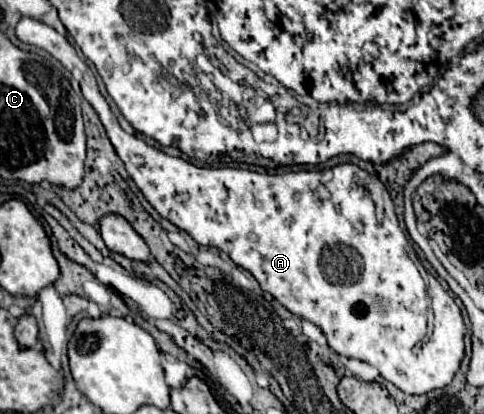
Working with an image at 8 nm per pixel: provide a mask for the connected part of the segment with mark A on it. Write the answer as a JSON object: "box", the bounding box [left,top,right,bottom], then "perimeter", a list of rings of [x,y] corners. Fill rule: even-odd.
{"box":[16,17,466,395],"perimeter":[[[22,17],[18,21],[16,37],[22,43],[48,51],[66,69],[70,69],[73,77],[80,79],[82,95],[98,113],[106,135],[116,149],[116,155],[160,217],[186,231],[198,245],[216,247],[228,253],[236,265],[250,271],[260,287],[278,303],[282,303],[292,315],[298,315],[320,327],[328,339],[328,345],[338,355],[370,363],[400,391],[408,395],[424,395],[450,385],[460,361],[464,359],[466,325],[462,313],[454,303],[453,296],[440,287],[437,278],[424,271],[414,247],[398,225],[392,199],[376,175],[370,175],[352,163],[336,165],[326,175],[320,175],[320,171],[288,171],[268,175],[234,167],[196,167],[184,159],[170,157],[154,147],[148,147],[134,135],[124,133],[108,103],[100,95],[94,73],[76,55],[66,37],[32,17]],[[320,181],[330,191],[328,201],[322,201],[314,195]]]}

